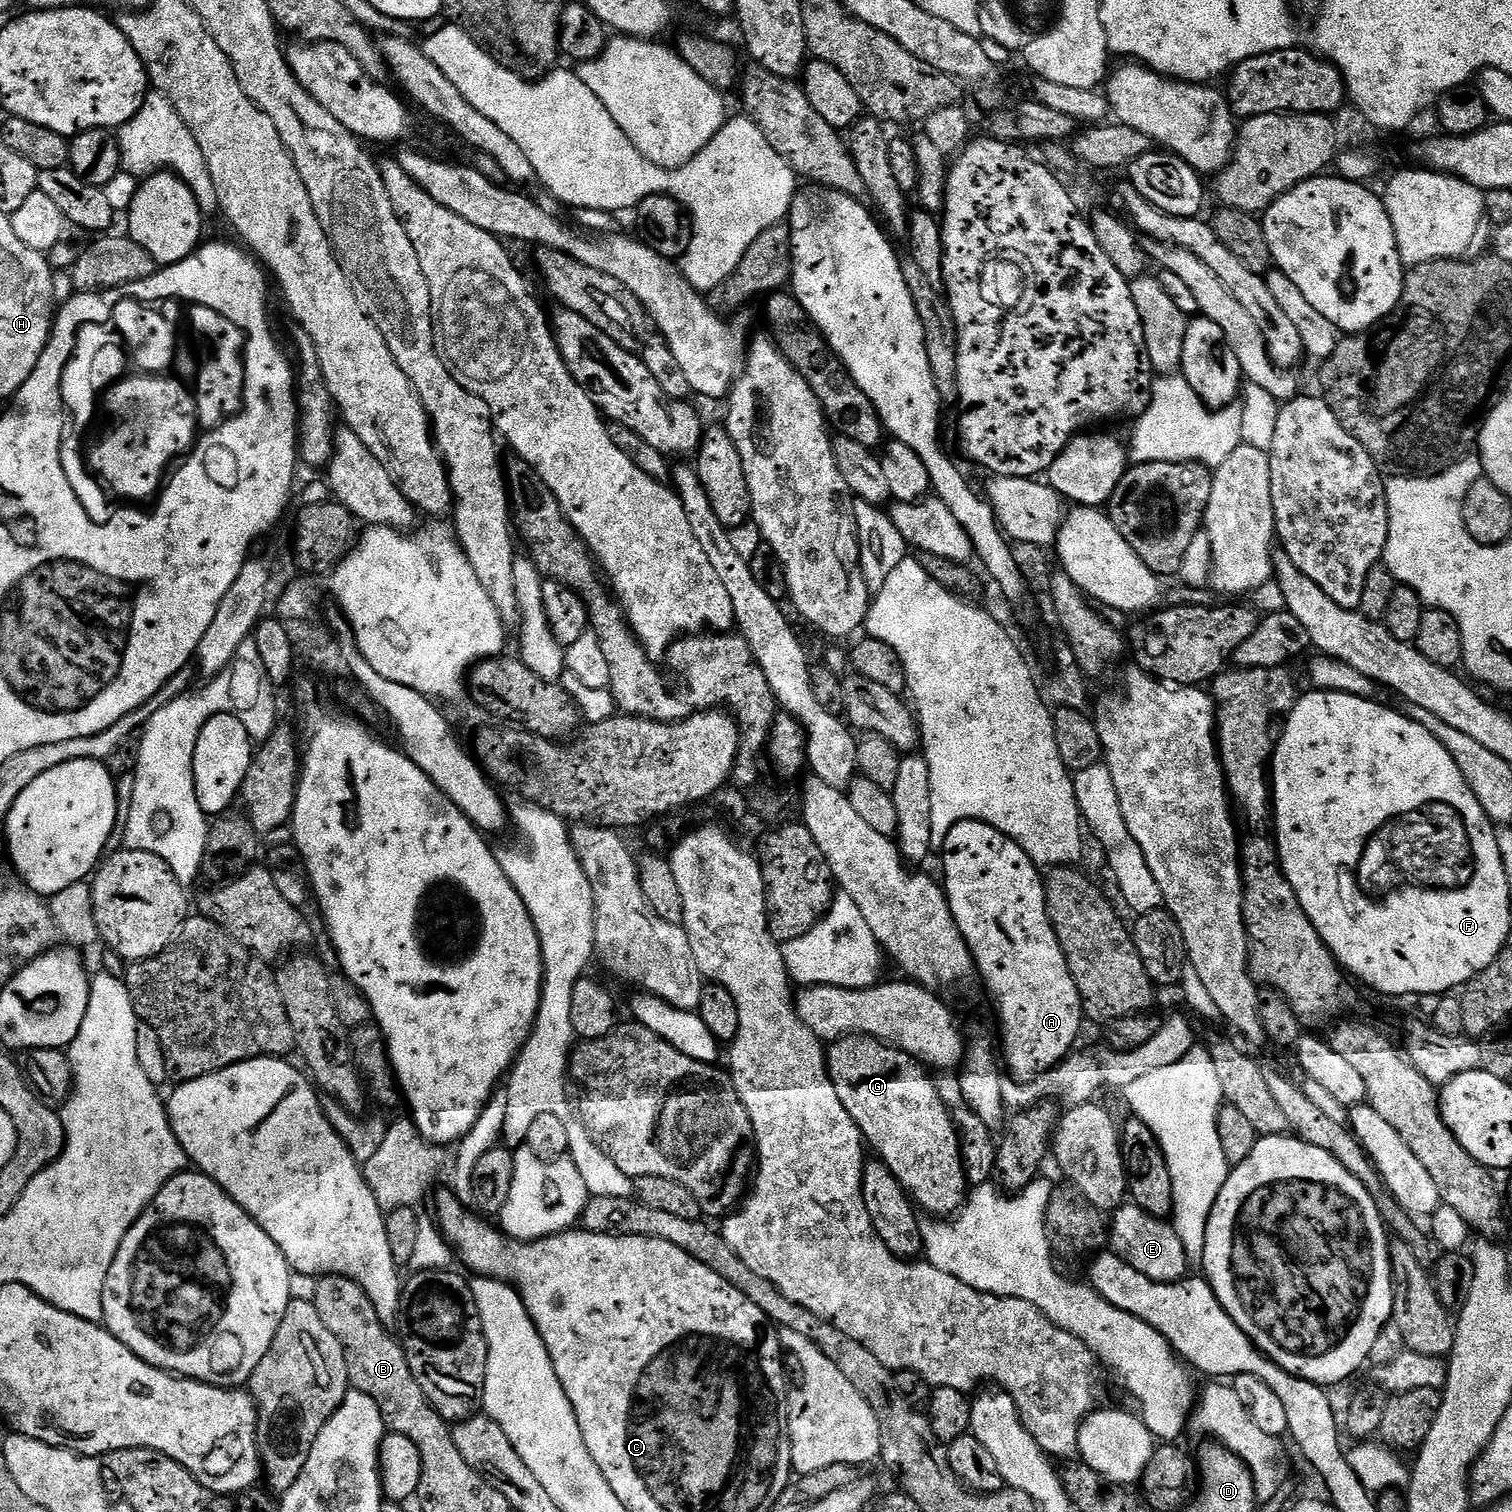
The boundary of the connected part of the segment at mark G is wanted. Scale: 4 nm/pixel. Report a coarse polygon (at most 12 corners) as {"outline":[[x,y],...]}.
{"outline":[[872,1036],[827,1049],[867,1147],[932,1218],[970,1185],[929,1069]]}

